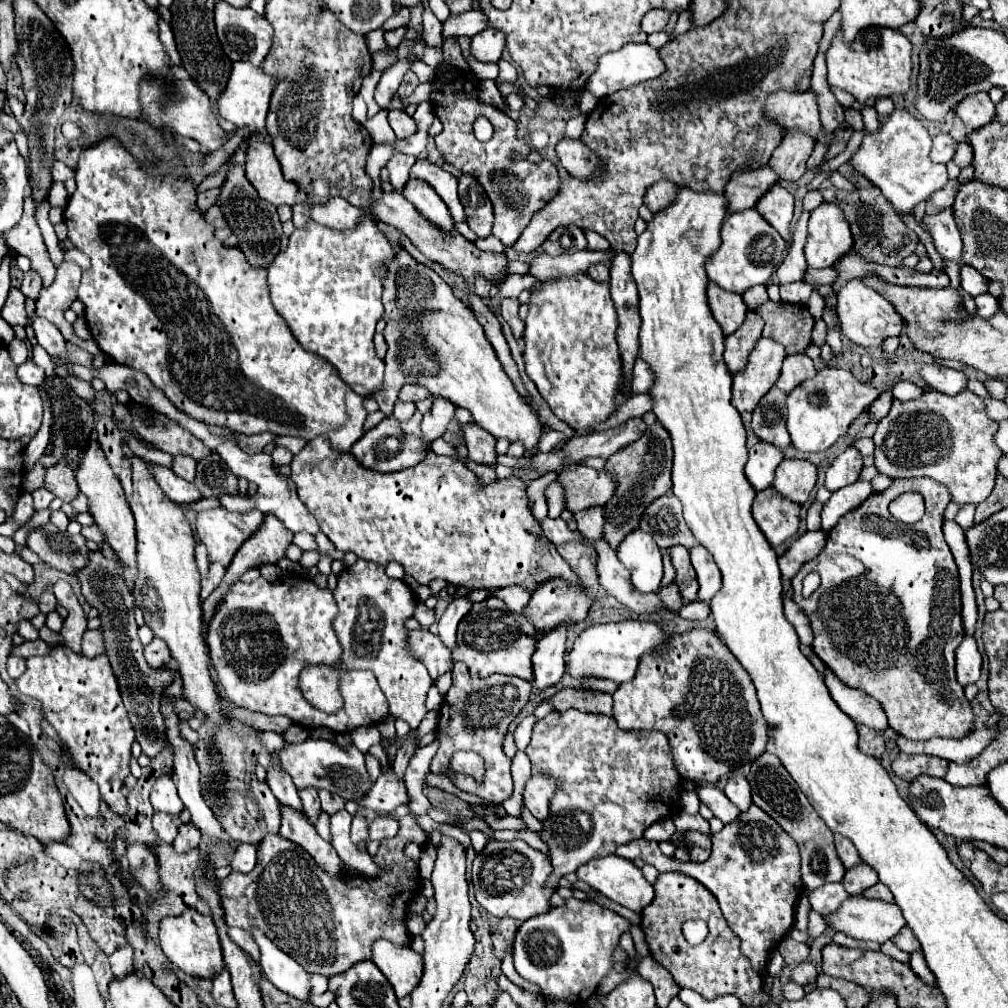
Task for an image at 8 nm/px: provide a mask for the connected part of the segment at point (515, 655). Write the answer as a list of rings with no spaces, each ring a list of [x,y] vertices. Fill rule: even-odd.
[[[488,598],[486,602],[476,602],[470,614],[460,624],[458,646],[452,652],[454,660],[462,660],[472,676],[486,678],[490,674],[508,674],[524,680],[532,680],[532,654],[536,646],[536,628],[526,620],[522,612],[506,612],[504,602],[498,598]],[[488,610],[488,616],[486,616]],[[512,638],[512,640],[508,640]]]

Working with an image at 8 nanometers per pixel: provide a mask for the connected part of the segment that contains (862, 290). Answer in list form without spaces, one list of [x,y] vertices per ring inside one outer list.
[[[858,278],[850,280],[840,292],[836,292],[836,296],[838,296],[838,318],[842,322],[842,334],[854,344],[862,348],[878,348],[886,338],[902,334],[900,314],[896,314],[894,306],[886,298],[882,298],[872,288],[864,286],[862,280]]]

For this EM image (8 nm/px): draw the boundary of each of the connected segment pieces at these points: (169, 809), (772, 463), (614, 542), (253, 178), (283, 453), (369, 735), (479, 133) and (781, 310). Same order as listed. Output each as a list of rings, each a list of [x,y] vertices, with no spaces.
[[[164,774],[156,780],[152,794],[150,794],[150,802],[154,806],[154,810],[164,810],[166,814],[180,814],[184,804],[180,802],[180,796],[176,792],[176,784],[172,780],[172,774]]]
[[[758,442],[750,450],[750,458],[746,464],[746,478],[756,490],[764,490],[772,486],[774,472],[782,460],[784,460],[784,454],[776,446],[768,442]]]
[[[656,424],[644,434],[644,438],[636,440],[634,444],[626,446],[624,450],[618,450],[612,454],[604,466],[606,472],[610,472],[616,480],[616,492],[614,496],[604,504],[604,536],[612,550],[620,546],[620,542],[638,528],[640,518],[648,504],[652,504],[656,498],[666,494],[672,488],[672,442],[670,434],[664,430],[664,426]]]
[[[256,142],[248,146],[244,172],[258,196],[274,206],[294,206],[306,202],[306,194],[294,182],[284,178],[270,142]]]
[[[277,446],[276,450],[271,453],[274,464],[279,467],[283,465],[289,465],[292,461],[293,454],[290,450],[286,450],[284,447]]]
[[[375,725],[359,727],[351,733],[353,744],[363,753],[367,753],[371,745],[380,741],[381,734]]]
[[[478,117],[473,124],[473,130],[479,141],[485,142],[493,136],[493,127],[484,117]]]
[[[766,302],[756,310],[766,326],[764,338],[780,342],[786,354],[798,354],[808,348],[810,332],[814,328],[814,318],[804,304],[784,304],[784,302]]]

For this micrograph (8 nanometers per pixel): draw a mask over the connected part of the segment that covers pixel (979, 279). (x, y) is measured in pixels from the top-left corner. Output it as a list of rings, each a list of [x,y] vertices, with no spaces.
[[[964,264],[960,268],[960,288],[964,292],[968,292],[968,294],[978,296],[978,294],[982,294],[982,292],[988,290],[988,280],[980,272],[976,272],[972,266]]]

